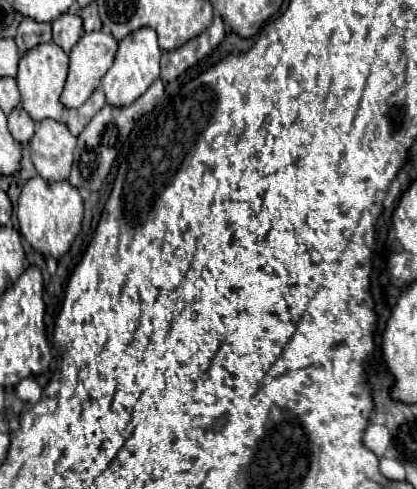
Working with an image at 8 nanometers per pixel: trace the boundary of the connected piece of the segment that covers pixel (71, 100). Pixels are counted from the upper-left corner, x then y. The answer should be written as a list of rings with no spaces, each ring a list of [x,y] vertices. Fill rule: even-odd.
[[[96,31],[96,33],[84,33],[80,37],[80,41],[76,43],[76,47],[70,53],[70,71],[68,71],[68,81],[64,85],[64,93],[60,97],[62,105],[72,109],[72,107],[80,107],[100,85],[100,79],[106,75],[106,71],[112,67],[114,57],[118,51],[118,41],[112,35],[104,35],[104,31]]]

